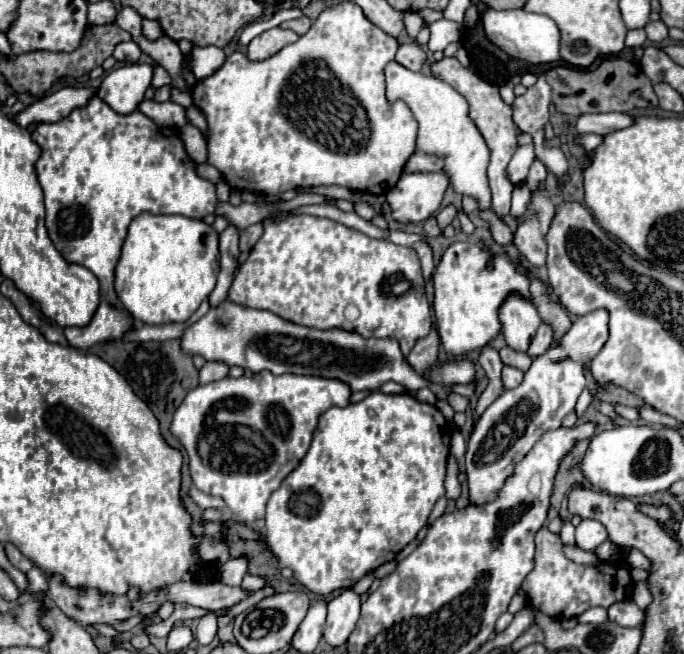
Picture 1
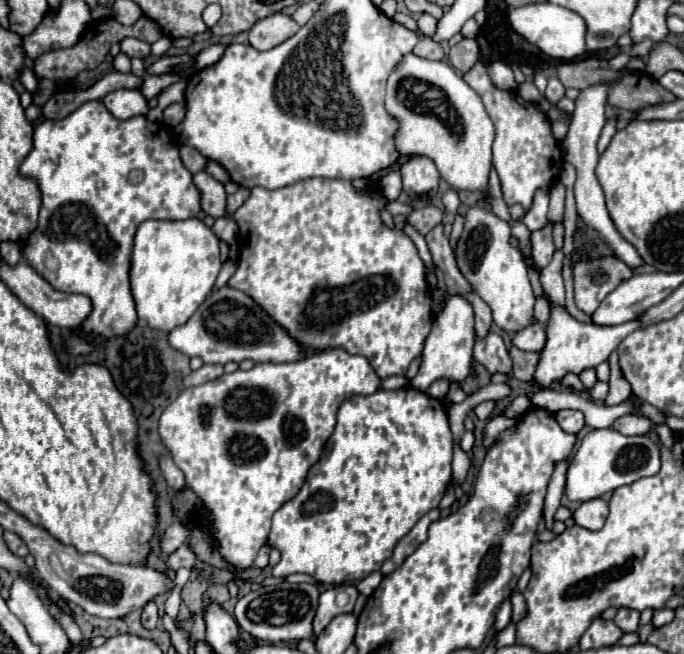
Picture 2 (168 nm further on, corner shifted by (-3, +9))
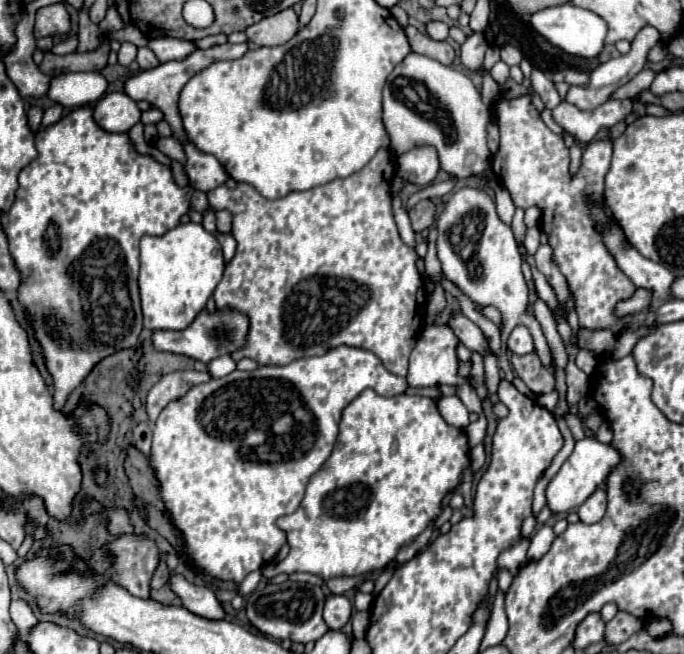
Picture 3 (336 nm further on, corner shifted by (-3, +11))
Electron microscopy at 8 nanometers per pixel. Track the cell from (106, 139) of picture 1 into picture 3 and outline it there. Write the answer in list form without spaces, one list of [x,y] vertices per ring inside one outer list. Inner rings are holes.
[[[78,107],[72,109],[68,115],[64,115],[60,121],[56,121],[54,125],[42,127],[36,133],[36,149],[38,149],[38,157],[26,165],[20,175],[18,175],[18,191],[16,191],[16,201],[8,211],[8,229],[6,229],[6,237],[10,243],[10,253],[12,259],[16,263],[16,267],[22,273],[22,285],[18,289],[18,299],[20,303],[26,307],[26,313],[34,325],[36,331],[36,339],[40,341],[44,355],[46,355],[46,365],[48,371],[54,379],[54,407],[62,409],[68,395],[80,385],[80,381],[90,373],[90,369],[104,357],[120,351],[120,349],[128,349],[134,347],[140,331],[142,331],[142,313],[140,313],[140,297],[138,297],[138,241],[142,235],[150,233],[150,235],[162,235],[170,229],[174,229],[180,223],[180,217],[184,213],[188,213],[190,209],[190,195],[192,195],[192,187],[180,187],[176,185],[172,171],[158,163],[154,157],[150,155],[142,155],[136,151],[136,147],[132,145],[128,133],[106,133],[104,129],[98,127],[98,123],[94,121],[92,115],[92,107]]]

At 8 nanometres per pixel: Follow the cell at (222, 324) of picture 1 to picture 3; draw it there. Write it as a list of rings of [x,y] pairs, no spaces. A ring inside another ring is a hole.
[[[222,307],[222,309],[216,309],[212,313],[208,309],[202,309],[186,329],[182,329],[182,331],[154,331],[152,341],[154,341],[154,347],[158,351],[180,353],[180,355],[210,363],[216,357],[230,355],[230,353],[242,349],[246,345],[248,329],[250,329],[250,319],[246,313],[242,313],[238,309]]]

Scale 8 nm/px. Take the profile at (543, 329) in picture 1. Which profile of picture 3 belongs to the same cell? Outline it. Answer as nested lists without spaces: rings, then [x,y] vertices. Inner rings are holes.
[[[518,325],[510,337],[508,337],[508,349],[516,355],[526,355],[526,353],[532,353],[534,351],[534,341],[532,341],[532,335],[530,331],[524,327],[524,325]]]

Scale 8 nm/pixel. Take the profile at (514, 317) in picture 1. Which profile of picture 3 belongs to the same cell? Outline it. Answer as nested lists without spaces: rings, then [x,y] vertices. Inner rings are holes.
[[[462,187],[456,191],[446,203],[444,211],[438,215],[436,247],[442,273],[476,305],[494,305],[500,311],[502,341],[506,341],[516,325],[525,325],[531,330],[536,354],[548,368],[552,354],[540,324],[528,313],[528,287],[522,273],[522,257],[512,229],[496,215],[494,199],[482,189]]]

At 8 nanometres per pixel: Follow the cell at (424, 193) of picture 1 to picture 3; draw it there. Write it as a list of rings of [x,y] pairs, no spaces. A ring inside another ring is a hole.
[[[418,147],[398,157],[396,173],[408,183],[426,187],[434,181],[438,169],[440,165],[438,165],[438,155],[434,147]]]

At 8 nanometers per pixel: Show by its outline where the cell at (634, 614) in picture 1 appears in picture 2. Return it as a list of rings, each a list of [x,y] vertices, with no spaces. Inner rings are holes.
[[[618,609],[614,623],[624,631],[624,633],[632,633],[638,629],[638,621],[640,621],[640,613],[634,609]]]

